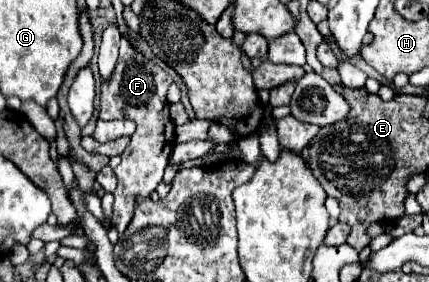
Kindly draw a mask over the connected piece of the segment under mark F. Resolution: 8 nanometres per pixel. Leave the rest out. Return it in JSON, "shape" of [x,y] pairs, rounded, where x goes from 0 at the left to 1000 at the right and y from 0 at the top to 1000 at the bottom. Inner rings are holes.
{"shape":[[[282,142],[277,170],[277,220],[273,248],[254,298],[240,291],[235,305],[235,404],[240,426],[310,426],[315,468],[305,482],[301,518],[282,546],[282,582],[268,596],[273,617],[273,667],[263,681],[263,794],[273,801],[277,830],[291,823],[310,759],[319,702],[347,702],[366,652],[380,638],[380,610],[394,582],[394,553],[408,518],[408,447],[394,426],[394,362],[385,348],[389,312],[399,298],[399,270],[389,255],[371,255],[361,227],[338,213],[296,142]]]}

